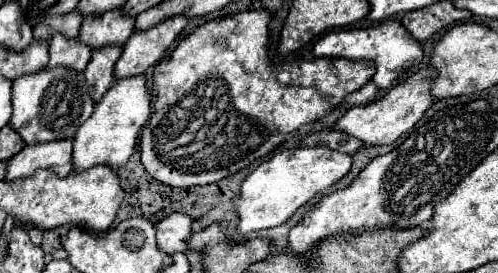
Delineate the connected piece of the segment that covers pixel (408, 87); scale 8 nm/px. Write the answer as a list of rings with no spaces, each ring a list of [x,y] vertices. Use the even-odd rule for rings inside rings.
[[[423,68],[405,82],[393,86],[383,98],[365,104],[365,106],[355,106],[343,114],[343,118],[337,120],[333,130],[341,130],[347,136],[353,136],[363,142],[363,146],[381,146],[381,144],[395,144],[395,140],[411,130],[423,116],[423,112],[433,104],[433,98],[429,94],[431,78],[435,76],[433,68]]]

